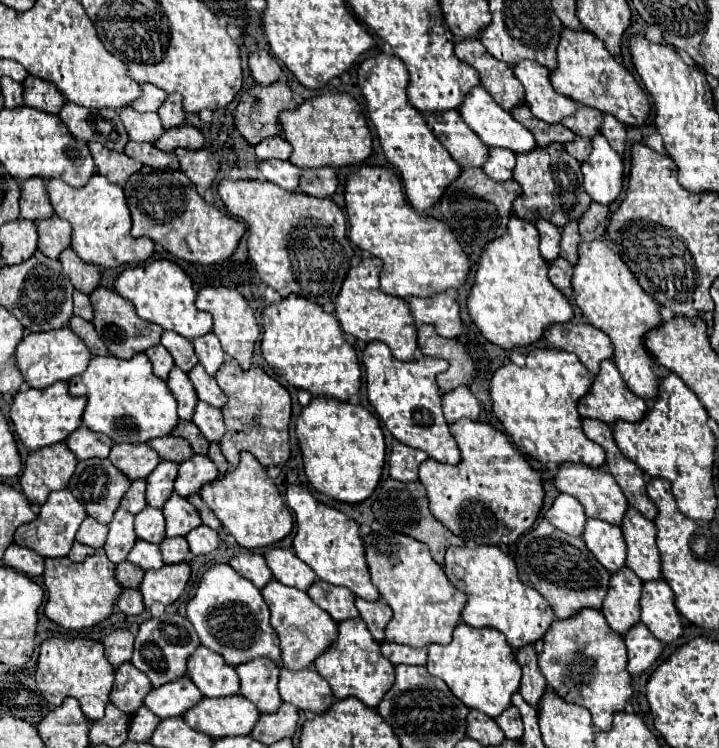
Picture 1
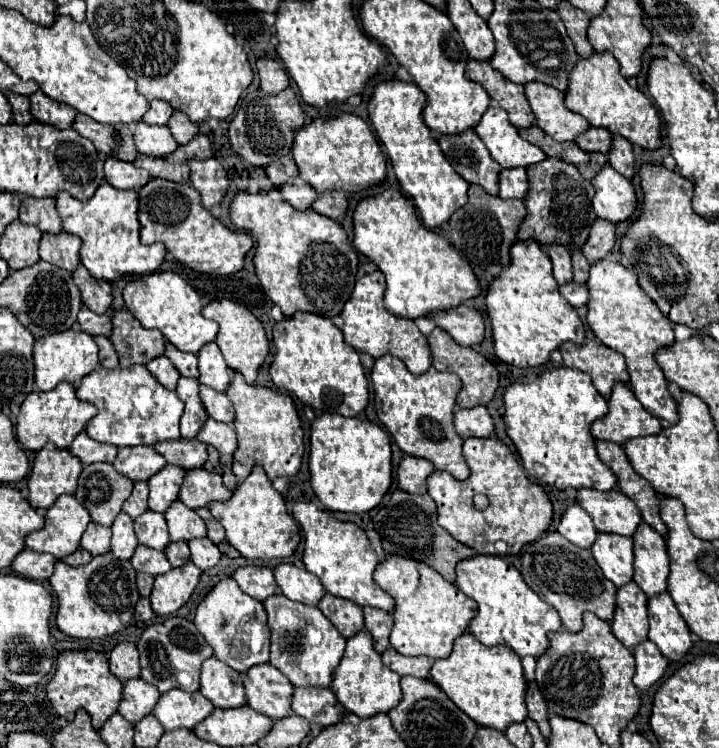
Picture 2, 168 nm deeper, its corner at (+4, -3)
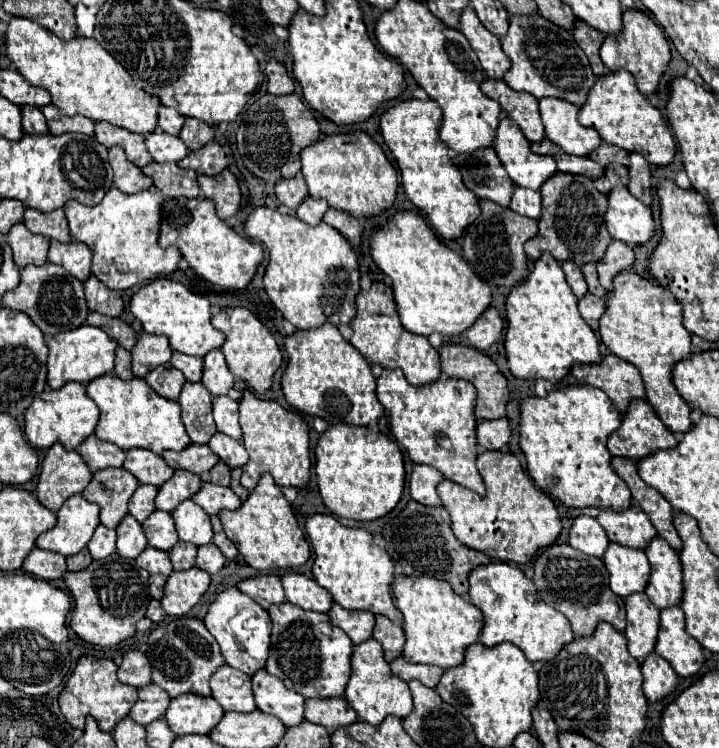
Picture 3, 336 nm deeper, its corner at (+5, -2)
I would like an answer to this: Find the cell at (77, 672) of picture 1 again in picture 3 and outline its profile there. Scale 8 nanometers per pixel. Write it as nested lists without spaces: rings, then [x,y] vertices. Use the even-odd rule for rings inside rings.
[[[83,655],[77,659],[75,671],[71,673],[65,689],[59,693],[59,707],[67,723],[71,723],[77,729],[83,729],[85,717],[91,715],[99,723],[101,731],[113,731],[115,723],[127,717],[129,709],[135,703],[137,689],[131,685],[119,683],[115,671],[117,671],[117,665],[111,659],[97,659],[89,655]]]

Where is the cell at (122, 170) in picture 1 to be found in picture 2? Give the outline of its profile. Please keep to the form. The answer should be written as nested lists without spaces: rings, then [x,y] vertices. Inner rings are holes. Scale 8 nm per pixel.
[[[100,154],[100,158],[104,160],[106,182],[112,184],[114,188],[138,190],[144,184],[148,184],[148,180],[150,180],[150,174],[146,170],[134,168],[130,162],[122,162],[122,160],[116,160],[112,156],[104,156],[104,154]]]

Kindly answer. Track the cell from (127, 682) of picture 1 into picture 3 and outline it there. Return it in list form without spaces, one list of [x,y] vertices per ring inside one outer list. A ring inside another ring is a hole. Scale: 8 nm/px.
[[[147,683],[145,687],[139,687],[137,701],[129,711],[129,717],[139,725],[149,725],[151,721],[163,717],[167,703],[169,703],[169,695],[155,683]]]

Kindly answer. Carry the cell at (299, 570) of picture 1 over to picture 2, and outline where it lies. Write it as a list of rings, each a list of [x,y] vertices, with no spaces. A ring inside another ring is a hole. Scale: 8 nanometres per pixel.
[[[292,564],[276,566],[274,576],[276,576],[280,592],[294,602],[302,602],[302,604],[308,604],[308,606],[318,606],[318,602],[326,594],[322,582],[314,574],[310,574],[308,570],[296,568]]]

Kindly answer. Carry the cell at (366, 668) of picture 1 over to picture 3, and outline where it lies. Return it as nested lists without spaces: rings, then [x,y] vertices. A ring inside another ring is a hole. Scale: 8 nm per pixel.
[[[367,639],[367,641],[355,645],[353,655],[351,655],[351,677],[349,677],[349,683],[345,689],[345,699],[357,711],[359,719],[363,719],[375,727],[387,715],[397,715],[403,719],[413,709],[407,683],[391,673],[389,663],[383,657],[383,649],[375,639]]]

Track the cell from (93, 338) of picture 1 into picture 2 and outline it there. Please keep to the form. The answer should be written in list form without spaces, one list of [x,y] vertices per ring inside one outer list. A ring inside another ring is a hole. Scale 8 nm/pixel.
[[[94,336],[98,348],[100,348],[100,360],[102,360],[102,366],[104,368],[118,368],[118,356],[116,356],[116,350],[112,346],[112,342],[104,336]]]

